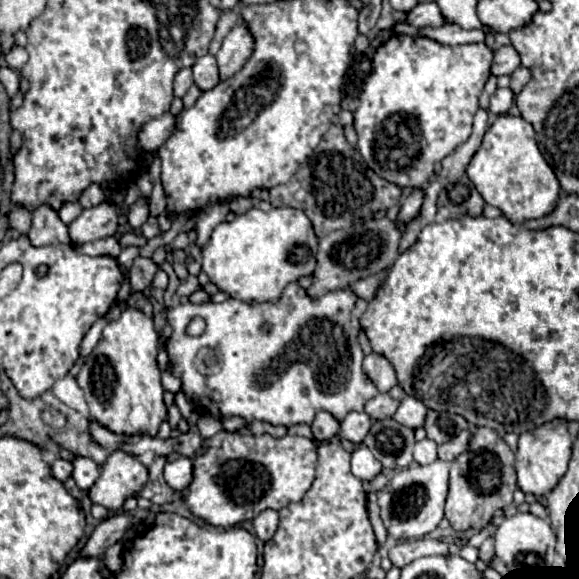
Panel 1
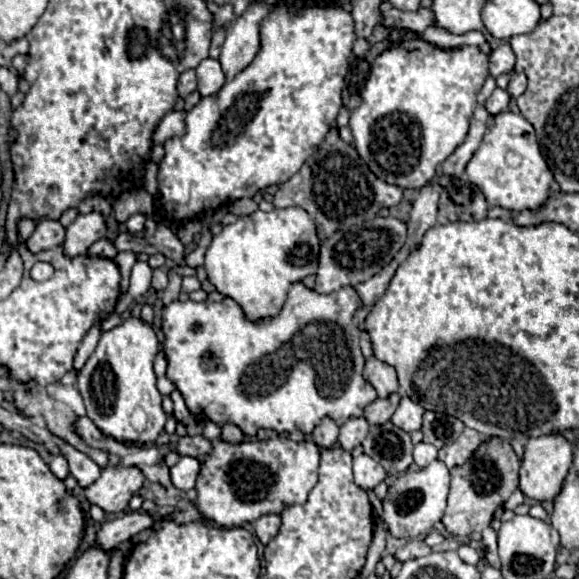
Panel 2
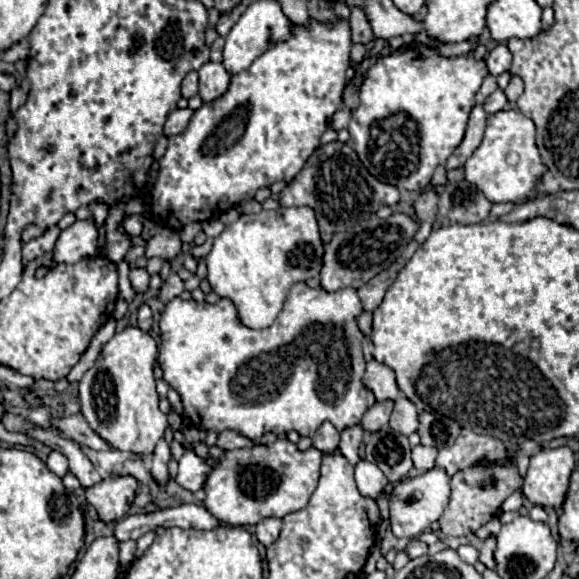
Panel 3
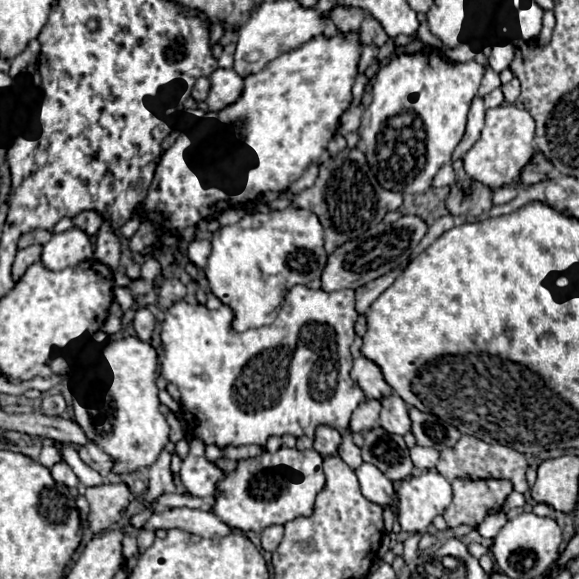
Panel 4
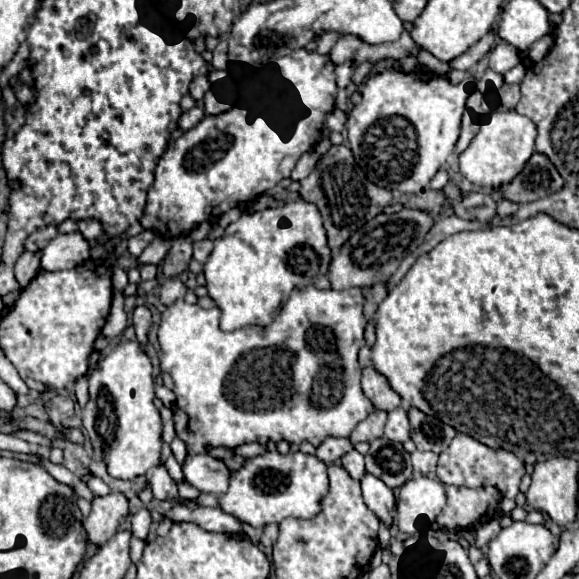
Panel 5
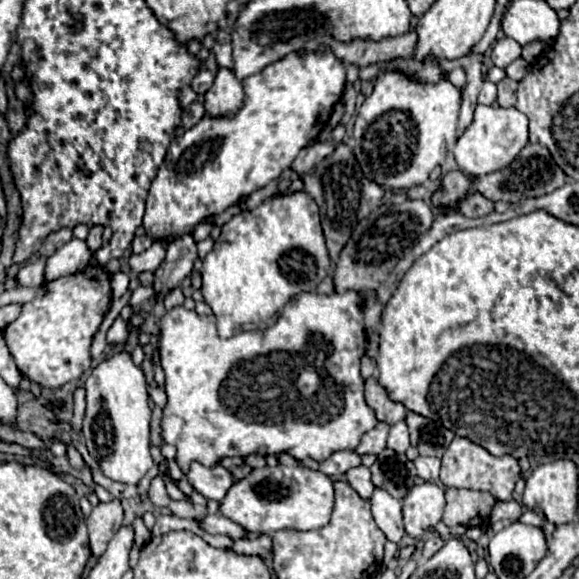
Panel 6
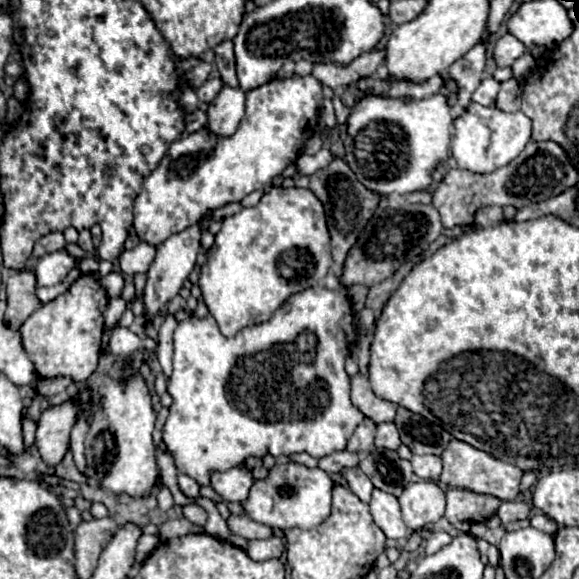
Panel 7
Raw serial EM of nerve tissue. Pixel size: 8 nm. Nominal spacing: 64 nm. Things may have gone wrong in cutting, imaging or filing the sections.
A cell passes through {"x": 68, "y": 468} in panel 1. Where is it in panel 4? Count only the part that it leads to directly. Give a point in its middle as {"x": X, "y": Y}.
{"x": 49, "y": 455}

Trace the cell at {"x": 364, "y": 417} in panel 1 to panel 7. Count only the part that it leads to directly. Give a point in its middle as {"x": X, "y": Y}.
{"x": 358, "y": 481}

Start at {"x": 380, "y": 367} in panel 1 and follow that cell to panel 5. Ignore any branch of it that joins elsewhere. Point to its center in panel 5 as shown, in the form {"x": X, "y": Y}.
{"x": 378, "y": 388}

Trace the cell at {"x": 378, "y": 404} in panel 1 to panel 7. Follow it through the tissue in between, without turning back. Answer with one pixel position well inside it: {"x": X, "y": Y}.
{"x": 363, "y": 440}

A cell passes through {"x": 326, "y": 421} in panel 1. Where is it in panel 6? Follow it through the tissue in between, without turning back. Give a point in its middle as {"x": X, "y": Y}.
{"x": 341, "y": 462}

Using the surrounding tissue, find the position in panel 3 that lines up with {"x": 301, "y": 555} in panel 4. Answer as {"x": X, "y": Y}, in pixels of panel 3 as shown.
{"x": 298, "y": 552}

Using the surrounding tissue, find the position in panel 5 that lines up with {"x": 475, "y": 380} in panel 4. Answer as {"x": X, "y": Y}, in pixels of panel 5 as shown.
{"x": 471, "y": 371}

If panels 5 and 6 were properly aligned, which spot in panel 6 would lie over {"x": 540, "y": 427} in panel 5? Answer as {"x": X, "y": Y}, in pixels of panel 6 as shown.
{"x": 538, "y": 423}

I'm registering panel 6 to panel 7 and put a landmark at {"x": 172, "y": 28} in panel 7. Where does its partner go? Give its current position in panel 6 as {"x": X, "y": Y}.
{"x": 167, "y": 21}

